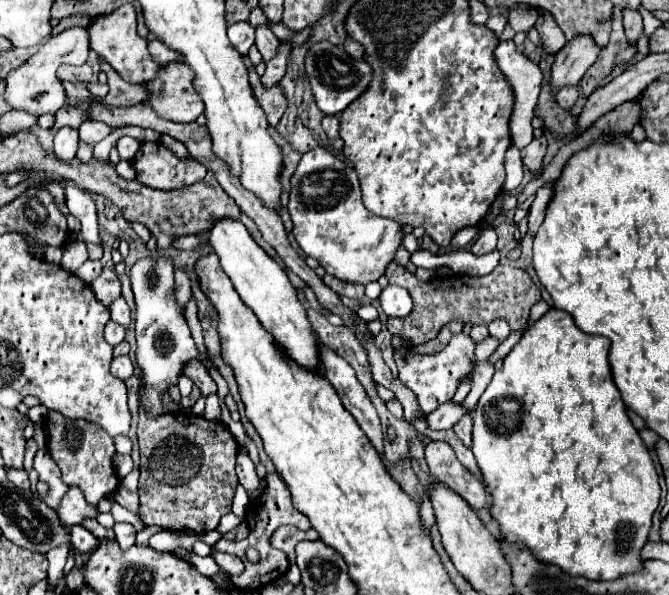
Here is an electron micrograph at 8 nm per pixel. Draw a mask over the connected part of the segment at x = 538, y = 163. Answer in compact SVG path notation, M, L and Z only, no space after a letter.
M540 137L540 139L534 139L530 145L526 145L520 151L522 153L522 163L532 173L534 179L538 179L542 175L542 159L546 155L546 147L548 147L546 137Z

